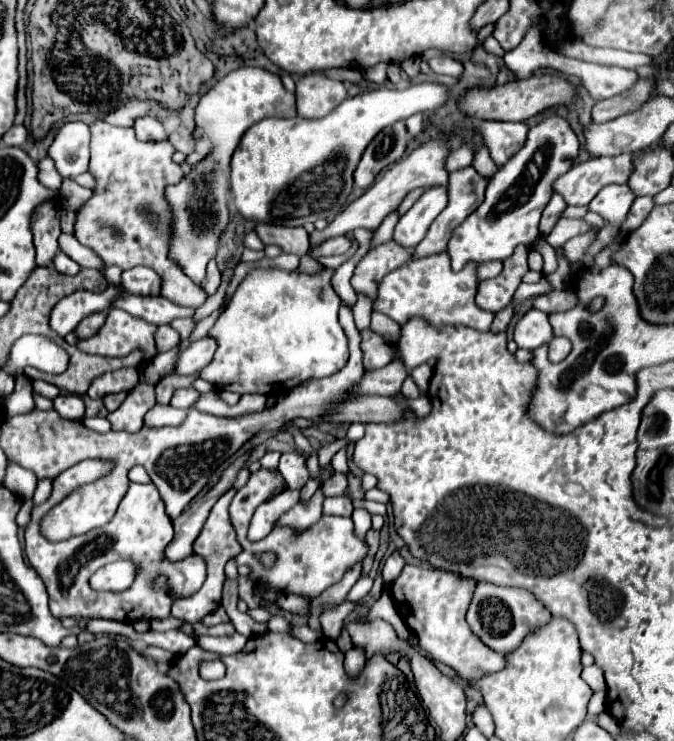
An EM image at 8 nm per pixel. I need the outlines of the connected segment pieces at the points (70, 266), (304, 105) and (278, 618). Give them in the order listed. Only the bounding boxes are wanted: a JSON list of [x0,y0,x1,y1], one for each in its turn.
[[54,253,80,275],[296,73,344,119],[268,615,290,633]]

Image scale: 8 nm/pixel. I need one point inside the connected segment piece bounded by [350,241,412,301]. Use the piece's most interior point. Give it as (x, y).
(379, 261)

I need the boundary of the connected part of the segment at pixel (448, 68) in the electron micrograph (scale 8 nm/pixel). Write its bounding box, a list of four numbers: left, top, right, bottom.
[428,57,464,75]

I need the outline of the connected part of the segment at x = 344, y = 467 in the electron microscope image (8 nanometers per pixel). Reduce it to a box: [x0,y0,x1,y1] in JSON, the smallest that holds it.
[332,445,348,473]

